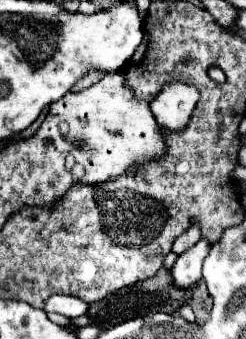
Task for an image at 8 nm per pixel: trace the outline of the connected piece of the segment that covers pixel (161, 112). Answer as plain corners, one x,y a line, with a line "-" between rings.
170,83
150,103
150,109
160,127
168,131
180,131
186,127
196,101
198,101
196,87
184,83

